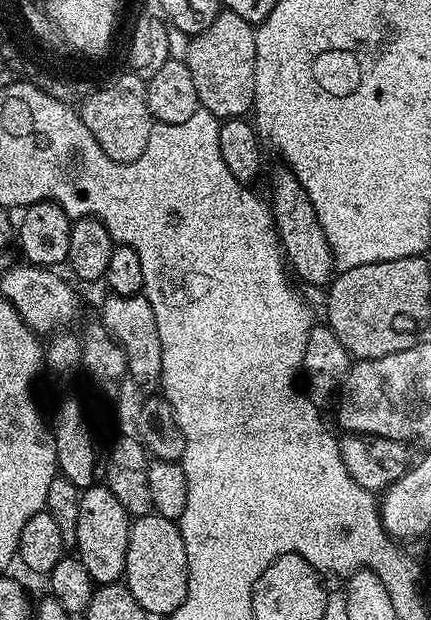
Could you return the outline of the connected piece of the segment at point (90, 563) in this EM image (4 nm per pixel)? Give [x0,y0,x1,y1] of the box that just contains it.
[76,483,132,585]

